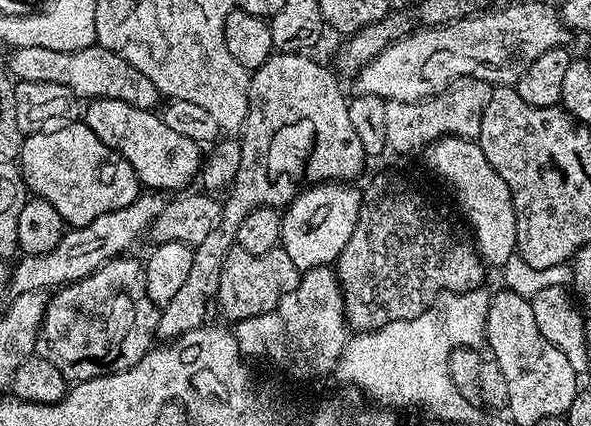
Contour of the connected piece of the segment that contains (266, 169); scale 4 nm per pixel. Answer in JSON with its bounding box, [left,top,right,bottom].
[157,51,368,343]

